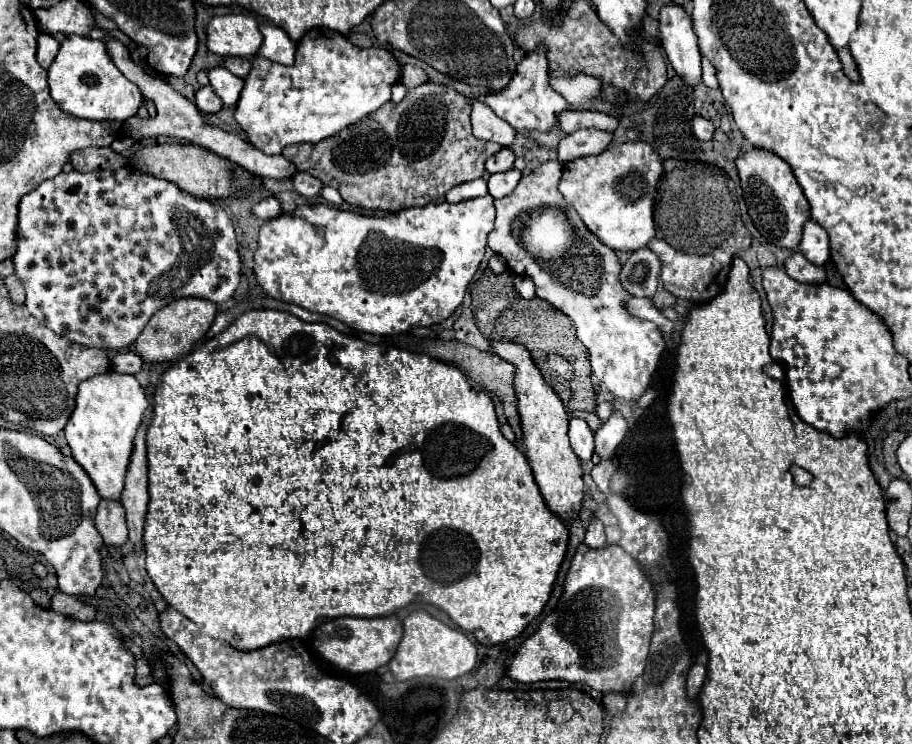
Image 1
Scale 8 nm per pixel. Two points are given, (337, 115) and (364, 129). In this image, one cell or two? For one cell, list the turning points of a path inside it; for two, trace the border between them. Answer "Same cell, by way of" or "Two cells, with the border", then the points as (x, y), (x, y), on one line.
Two cells, with the border (324, 140), (329, 138), (329, 136), (335, 136), (341, 130), (352, 126), (355, 122), (359, 122), (359, 120), (362, 120), (365, 116), (381, 107)

